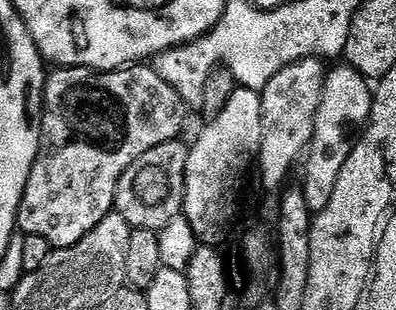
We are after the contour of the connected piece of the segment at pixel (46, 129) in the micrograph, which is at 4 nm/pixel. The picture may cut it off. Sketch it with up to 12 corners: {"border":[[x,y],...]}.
{"border":[[151,65],[59,67],[18,230],[55,249],[182,136]]}

